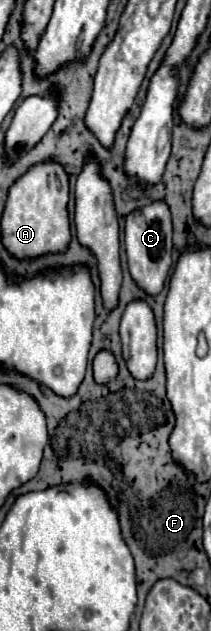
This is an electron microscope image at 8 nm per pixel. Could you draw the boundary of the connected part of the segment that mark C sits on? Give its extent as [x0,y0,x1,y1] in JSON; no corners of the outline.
[126,200,172,294]

